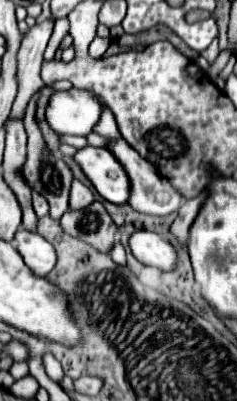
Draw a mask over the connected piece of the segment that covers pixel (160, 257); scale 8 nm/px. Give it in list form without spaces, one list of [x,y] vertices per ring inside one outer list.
[[[140,229],[132,233],[128,245],[132,255],[144,265],[152,265],[162,271],[172,271],[176,265],[174,247],[154,231]]]

